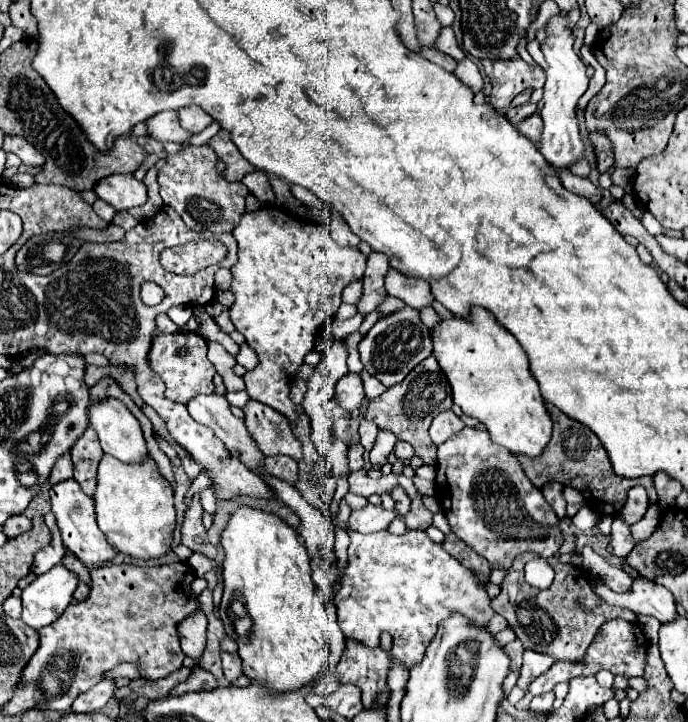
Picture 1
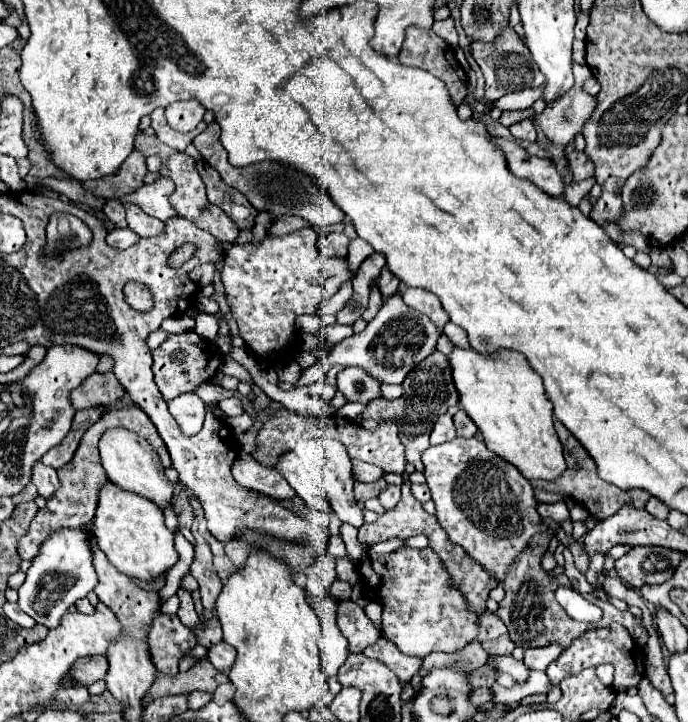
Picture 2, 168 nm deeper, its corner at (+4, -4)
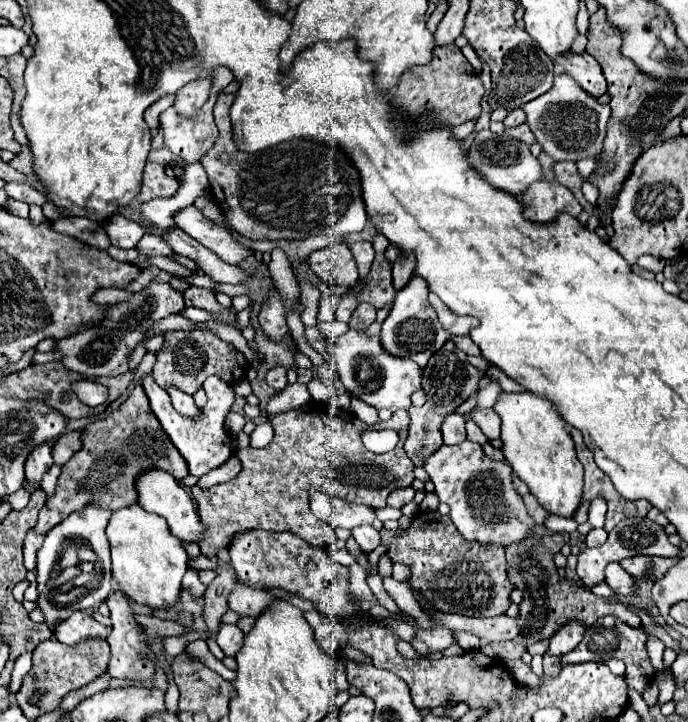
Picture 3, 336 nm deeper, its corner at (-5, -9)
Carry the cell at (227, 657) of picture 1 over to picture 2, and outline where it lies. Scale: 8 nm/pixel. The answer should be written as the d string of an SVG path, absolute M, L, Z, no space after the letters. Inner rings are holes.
M220 641L216 643L214 647L210 647L210 653L208 653L208 661L216 667L216 669L230 669L232 663L236 659L236 649L230 647L226 641Z

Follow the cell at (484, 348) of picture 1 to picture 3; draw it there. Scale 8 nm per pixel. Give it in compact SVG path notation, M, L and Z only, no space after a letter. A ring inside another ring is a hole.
M529 390L499 392L493 410L501 418L501 452L515 474L529 486L545 510L571 518L581 504L583 466L575 456L567 422L559 416L555 404Z

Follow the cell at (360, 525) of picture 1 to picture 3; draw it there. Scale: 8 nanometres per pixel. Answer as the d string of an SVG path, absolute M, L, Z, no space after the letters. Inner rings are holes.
M421 512L413 518L411 526L407 530L393 532L383 528L381 532L381 544L387 546L387 554L393 562L405 562L411 566L413 576L409 584L421 592L437 610L449 612L449 614L463 614L471 618L491 618L499 616L507 610L509 594L513 590L513 584L507 578L507 562L505 562L505 550L501 546L481 546L475 542L467 542L455 528L449 516L441 516L439 512Z

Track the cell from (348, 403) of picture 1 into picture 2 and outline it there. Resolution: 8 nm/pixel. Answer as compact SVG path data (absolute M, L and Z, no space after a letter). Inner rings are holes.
M346 367L338 373L338 389L348 401L354 403L368 403L376 397L382 397L380 385L382 383L368 375L362 367Z

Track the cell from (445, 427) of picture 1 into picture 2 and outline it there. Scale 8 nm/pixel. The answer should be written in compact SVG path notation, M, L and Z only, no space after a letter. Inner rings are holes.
M448 413L440 415L436 425L434 425L434 431L430 435L430 443L440 445L440 443L446 443L446 441L452 441L454 437L456 437L456 429L454 429L452 415L448 415Z

